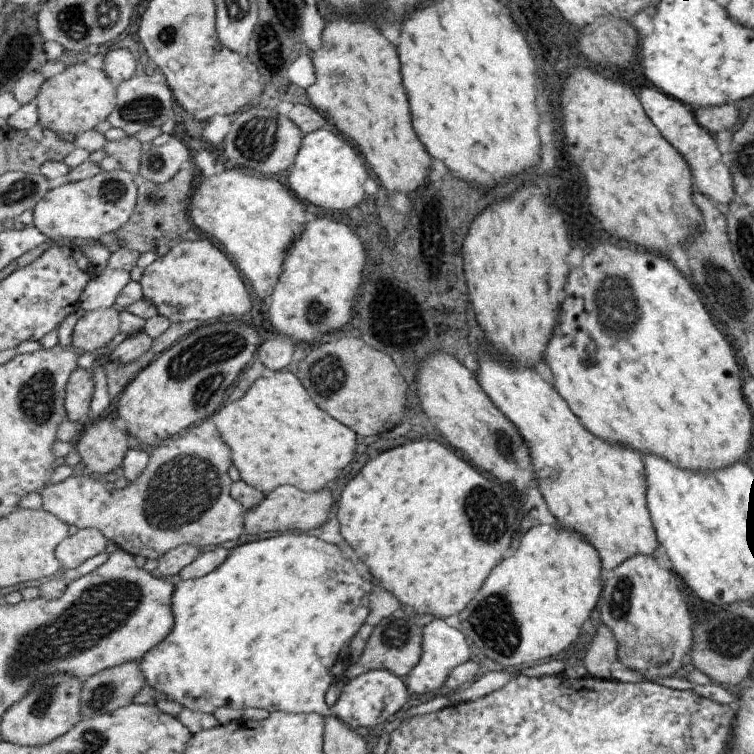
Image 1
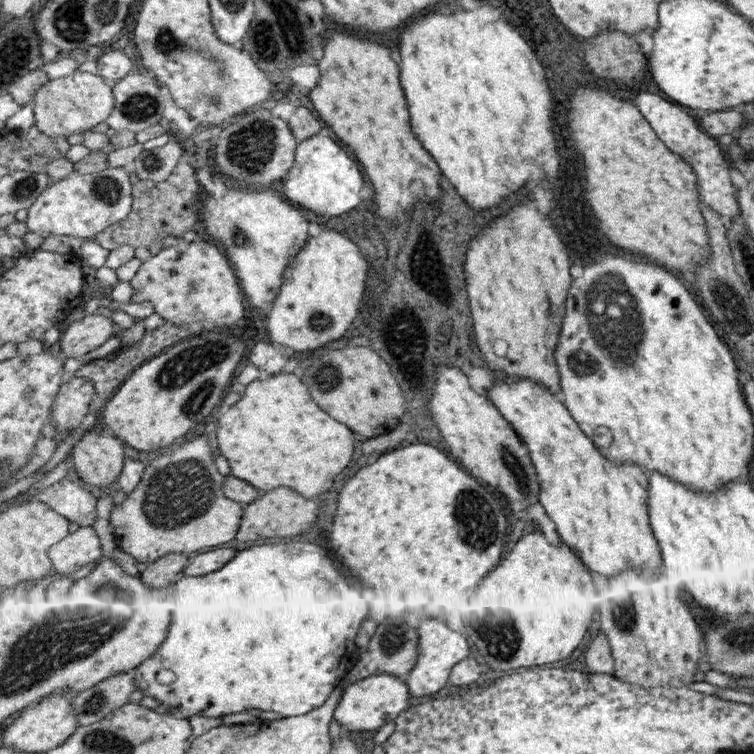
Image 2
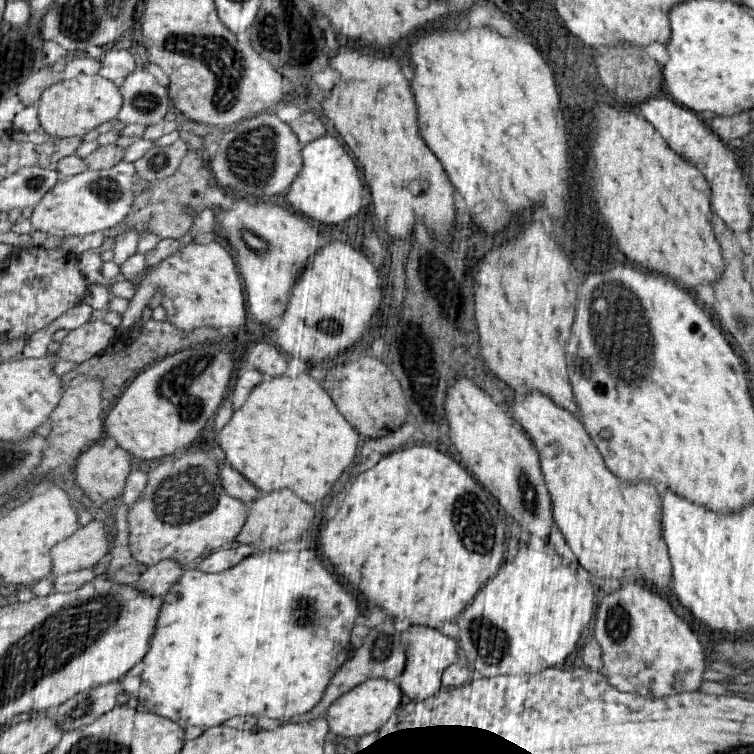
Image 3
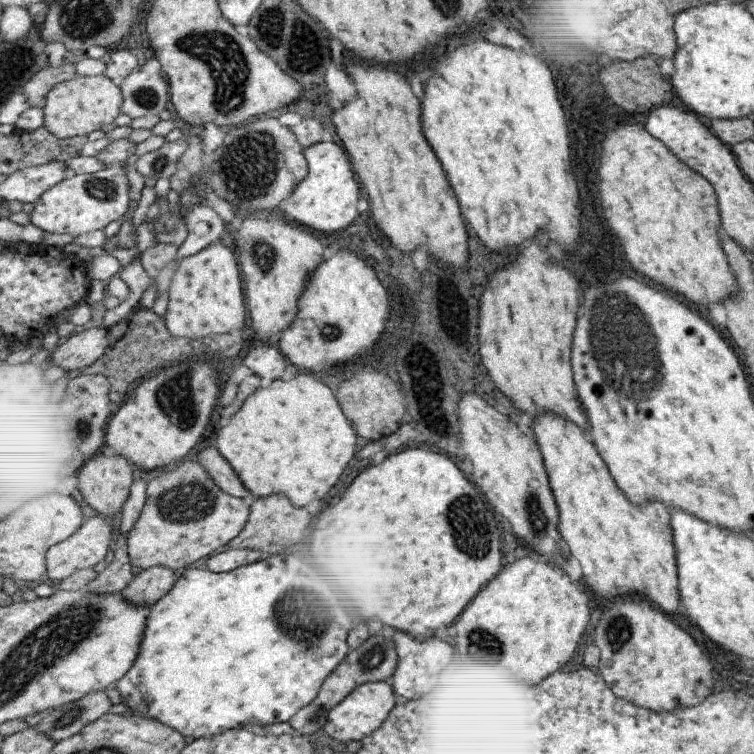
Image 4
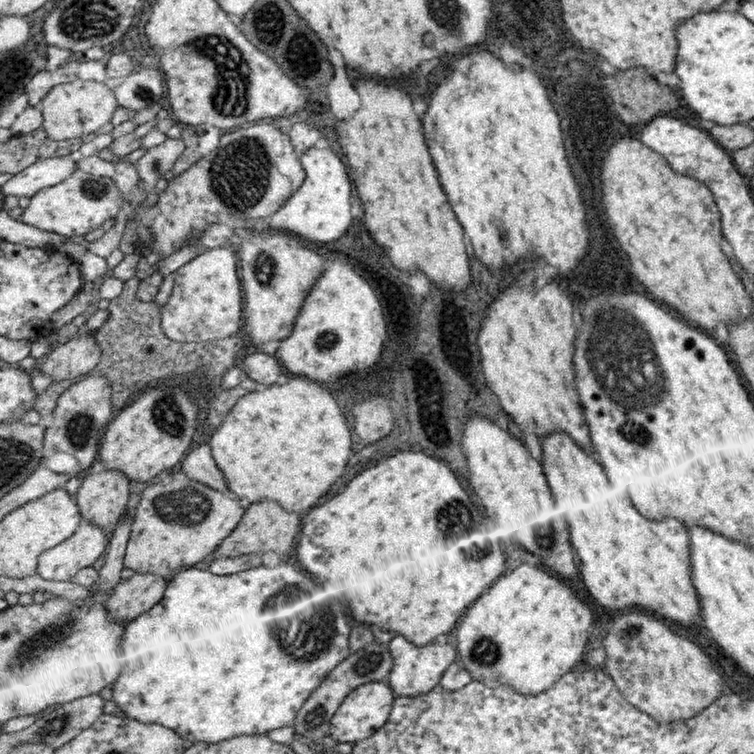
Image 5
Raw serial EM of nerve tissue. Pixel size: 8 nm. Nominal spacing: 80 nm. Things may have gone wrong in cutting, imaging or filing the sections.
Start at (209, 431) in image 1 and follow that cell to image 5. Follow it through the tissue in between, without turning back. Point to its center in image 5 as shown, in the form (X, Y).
(177, 523)

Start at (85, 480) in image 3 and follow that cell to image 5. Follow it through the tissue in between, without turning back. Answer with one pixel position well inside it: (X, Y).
(104, 497)

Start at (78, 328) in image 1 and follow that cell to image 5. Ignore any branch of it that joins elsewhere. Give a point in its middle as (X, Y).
(74, 360)

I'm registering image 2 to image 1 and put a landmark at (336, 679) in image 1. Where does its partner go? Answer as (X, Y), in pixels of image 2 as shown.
(340, 679)

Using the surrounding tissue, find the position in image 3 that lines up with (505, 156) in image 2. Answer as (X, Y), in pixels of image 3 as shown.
(509, 156)

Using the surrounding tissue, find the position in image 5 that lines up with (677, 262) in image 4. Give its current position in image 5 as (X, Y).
(672, 263)

